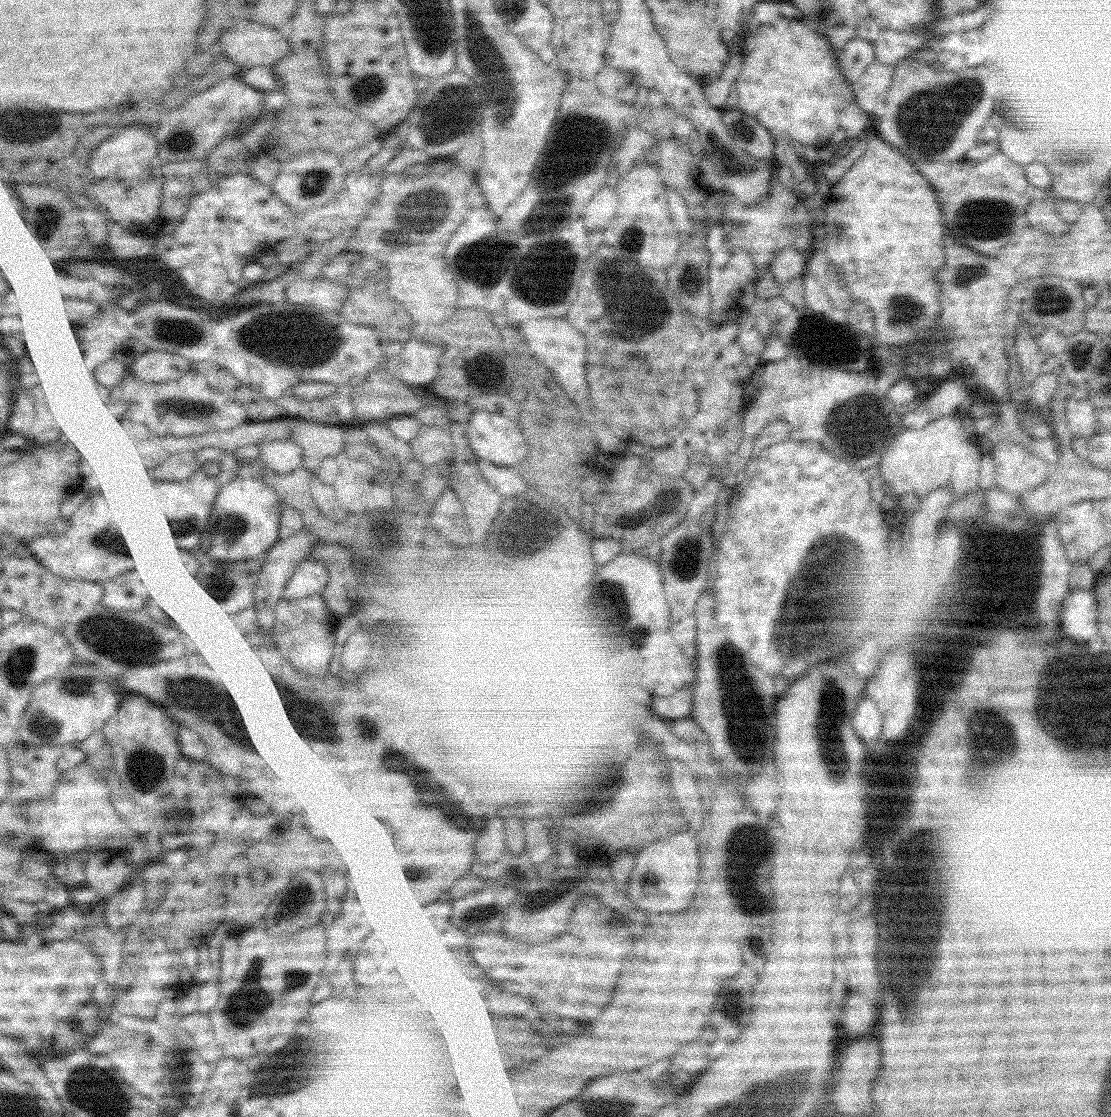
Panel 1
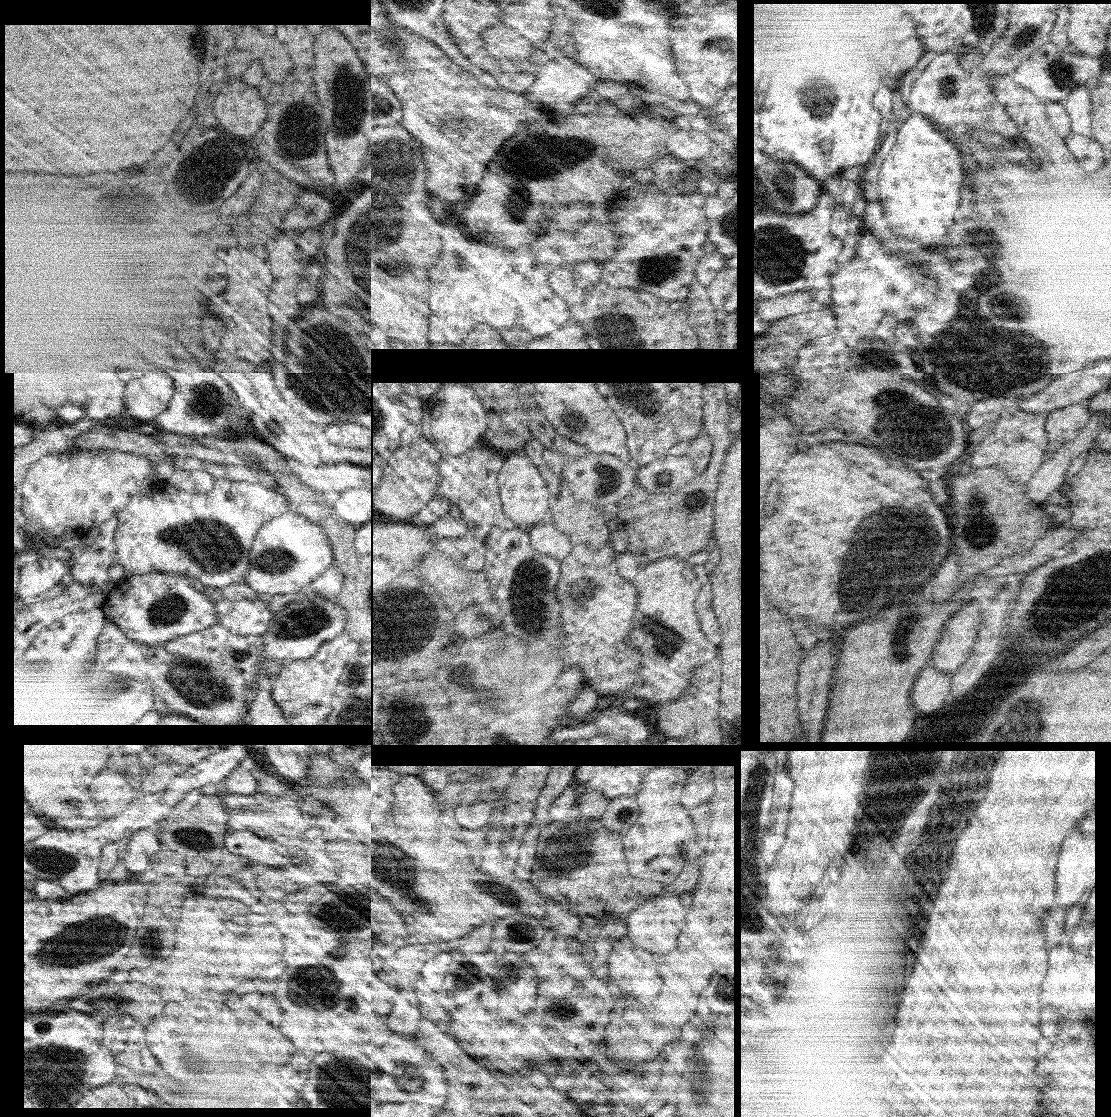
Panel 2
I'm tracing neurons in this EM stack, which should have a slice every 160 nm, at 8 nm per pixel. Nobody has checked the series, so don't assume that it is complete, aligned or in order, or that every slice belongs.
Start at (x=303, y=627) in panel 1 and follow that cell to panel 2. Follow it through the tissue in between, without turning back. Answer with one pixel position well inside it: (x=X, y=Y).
(x=303, y=686)

